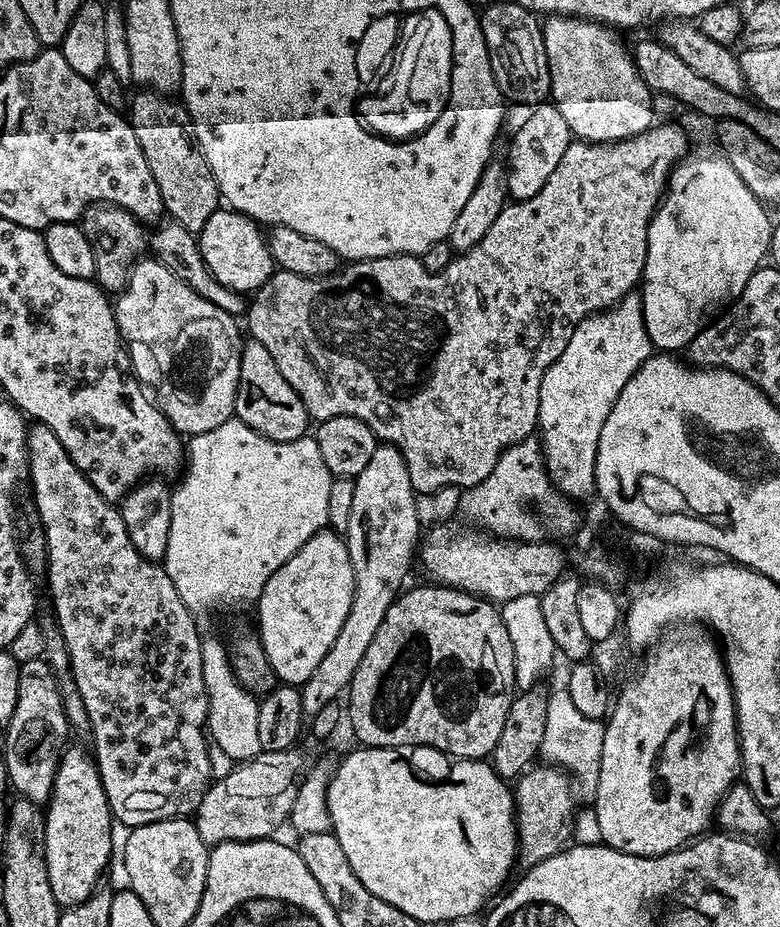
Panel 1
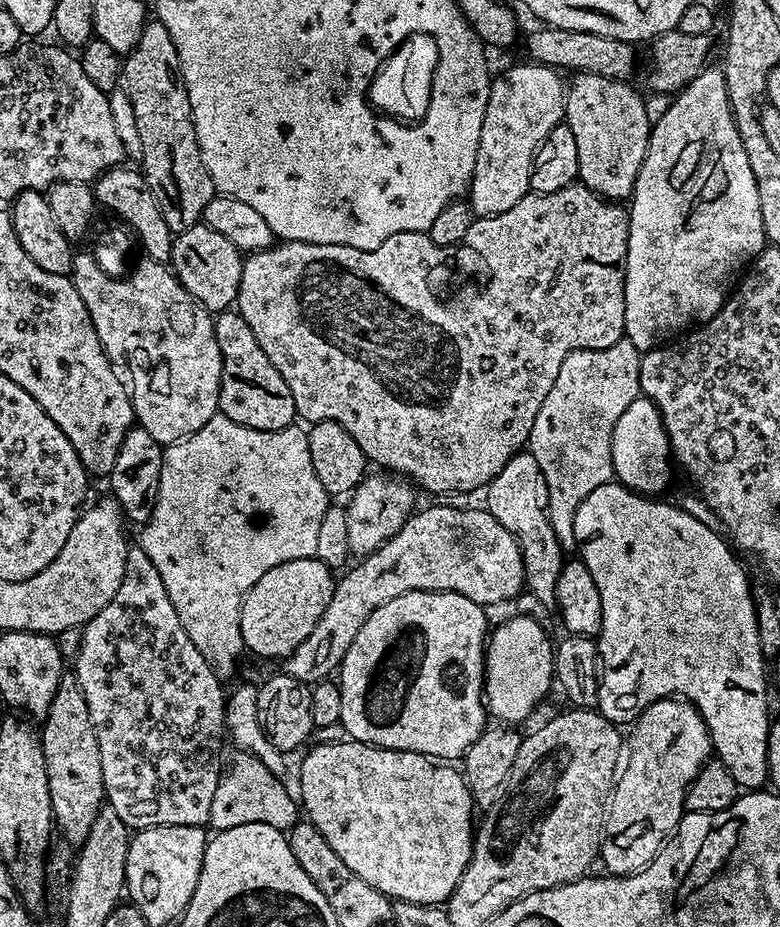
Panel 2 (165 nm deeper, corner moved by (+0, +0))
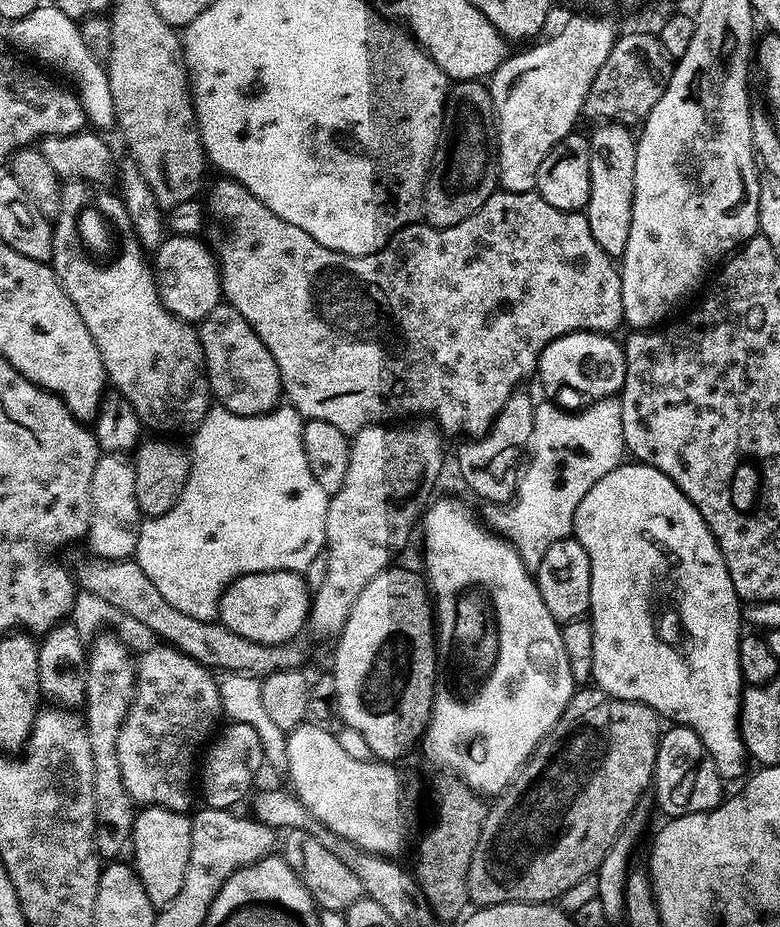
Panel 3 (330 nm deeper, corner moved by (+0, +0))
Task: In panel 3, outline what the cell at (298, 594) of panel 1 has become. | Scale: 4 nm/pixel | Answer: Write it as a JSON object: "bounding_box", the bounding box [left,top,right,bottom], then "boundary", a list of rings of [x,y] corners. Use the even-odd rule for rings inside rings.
{"bounding_box":[219,570,310,644],"boundary":[[[273,570],[254,572],[237,578],[222,594],[220,599],[219,623],[228,625],[231,632],[250,638],[259,644],[286,644],[297,639],[296,635],[305,631],[310,607],[310,589],[304,577],[296,570]]]}

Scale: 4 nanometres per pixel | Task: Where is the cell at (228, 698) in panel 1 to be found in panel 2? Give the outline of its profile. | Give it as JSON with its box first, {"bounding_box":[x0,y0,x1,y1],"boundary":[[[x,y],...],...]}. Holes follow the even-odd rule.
{"bounding_box":[138,414,329,678],"boundary":[[[217,414],[202,430],[164,448],[158,498],[152,516],[143,525],[138,546],[154,562],[190,642],[198,646],[217,676],[227,678],[236,668],[236,659],[245,655],[240,611],[246,594],[266,570],[316,555],[318,525],[329,503],[328,491],[314,474],[308,433],[303,427],[263,432]]]}

